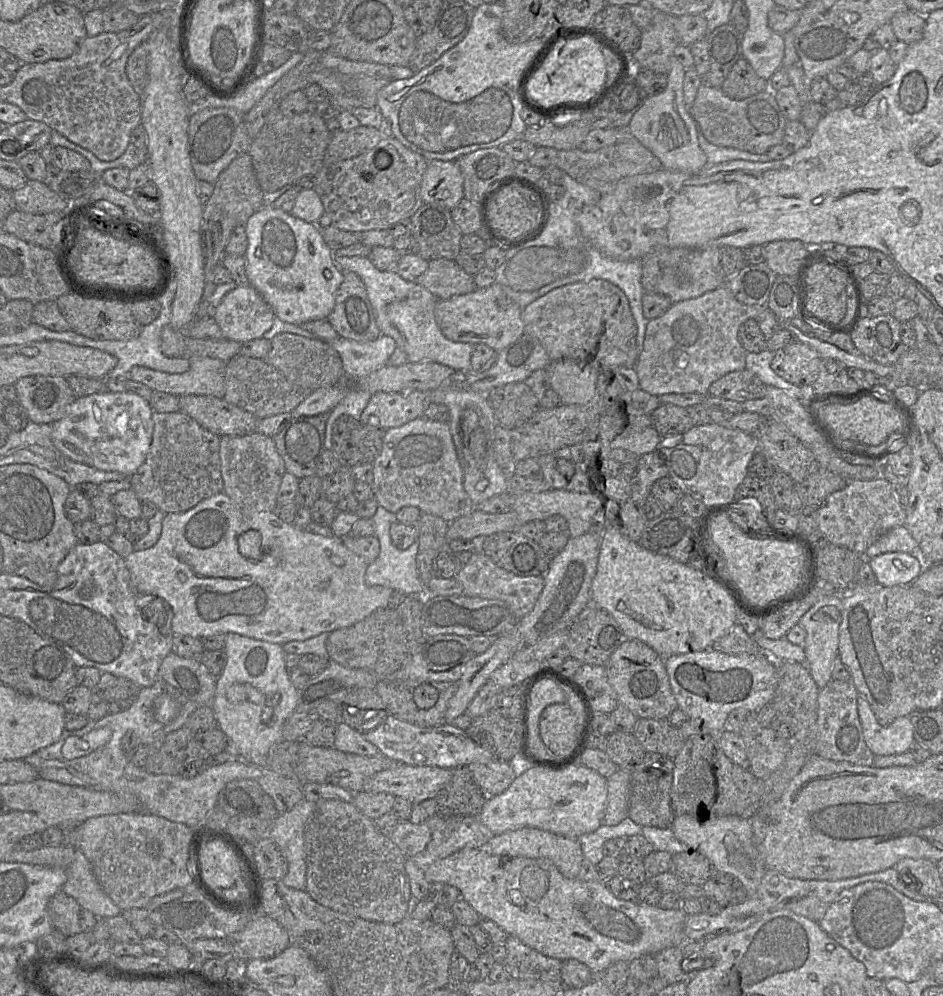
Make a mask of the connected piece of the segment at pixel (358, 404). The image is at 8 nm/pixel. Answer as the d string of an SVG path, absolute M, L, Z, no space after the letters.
M350 389L346 396L330 411L325 429L325 449L331 449L332 428L341 415L352 416L359 420L367 406L371 392L362 389Z

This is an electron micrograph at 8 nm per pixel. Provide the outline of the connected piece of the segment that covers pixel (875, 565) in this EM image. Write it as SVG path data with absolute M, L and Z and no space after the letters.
M889 552L868 559L876 581L882 586L910 585L922 572L922 564L909 553Z

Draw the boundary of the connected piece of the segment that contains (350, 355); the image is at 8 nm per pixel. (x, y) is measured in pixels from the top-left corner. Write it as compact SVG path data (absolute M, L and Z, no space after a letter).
M380 335L376 340L368 342L343 337L328 342L340 355L344 374L349 381L358 381L387 365L396 348L394 339L386 335Z

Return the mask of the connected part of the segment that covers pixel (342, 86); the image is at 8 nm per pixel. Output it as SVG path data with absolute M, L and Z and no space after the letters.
M308 50L304 53L303 59L300 63L298 63L296 66L294 66L292 69L290 69L288 72L286 72L267 92L266 94L248 111L244 114L244 123L246 127L246 131L251 139L254 139L258 133L260 132L261 128L263 127L265 123L266 116L269 114L270 111L272 111L275 108L278 108L279 103L290 93L297 91L297 90L304 90L308 85L310 84L317 84L320 87L322 87L327 93L328 97L330 98L331 102L339 108L339 110L347 110L350 111L354 108L358 107L376 107L376 100L377 100L377 94L380 89L382 89L384 86L389 84L391 80L397 80L392 79L390 66L375 62L366 62L366 61L351 61L348 59L345 59L343 57L336 56L332 54L329 50L325 51L318 51L318 50Z

